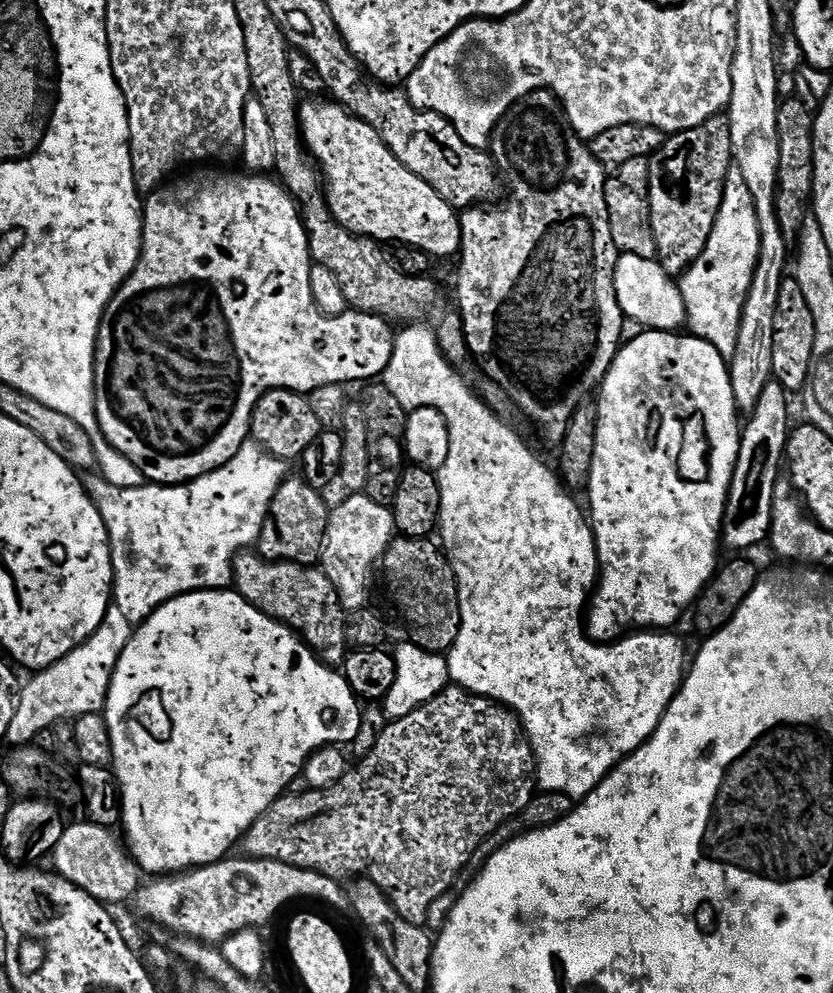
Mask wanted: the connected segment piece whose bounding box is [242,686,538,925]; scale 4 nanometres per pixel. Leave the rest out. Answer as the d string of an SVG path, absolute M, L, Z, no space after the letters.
M455 686L442 689L433 700L427 701L405 717L385 723L385 725L380 732L380 737L373 742L372 749L361 758L360 765L357 768L349 767L336 784L327 788L309 790L300 795L285 794L275 800L270 810L266 810L266 814L258 817L254 826L250 826L250 830L244 833L242 848L244 844L245 850L248 851L245 853L251 859L281 860L290 866L321 872L341 882L347 881L349 877L356 878L363 874L384 891L388 896L388 901L392 903L394 910L403 920L411 924L423 925L430 902L446 894L446 890L458 878L466 862L470 862L470 854L474 854L474 850L478 850L483 840L490 834L494 834L494 830L498 830L498 826L518 816L520 811L532 801L538 788L536 756L532 753L531 743L524 734L524 725L521 724L516 713L505 708L503 704L497 704L495 700L488 700L485 696L473 696L466 689Z

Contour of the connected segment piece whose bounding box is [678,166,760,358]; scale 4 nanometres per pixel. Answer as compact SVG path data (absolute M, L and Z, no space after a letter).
M733 166L726 174L722 206L718 210L714 230L710 230L710 238L706 242L702 254L698 254L698 258L682 273L678 280L682 302L688 315L687 331L698 337L699 340L710 342L710 346L714 346L714 350L718 350L726 358L731 358L734 354L734 346L738 340L738 330L742 320L742 310L758 262L759 249L758 214L754 210L754 198L750 198L750 189L747 188L746 182L742 179L742 170Z

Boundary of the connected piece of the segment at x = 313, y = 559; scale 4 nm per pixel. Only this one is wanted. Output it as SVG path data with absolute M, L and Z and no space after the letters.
M289 475L281 482L279 490L270 502L268 517L258 541L258 551L265 560L319 565L330 511L330 504L320 496L323 496L321 489L310 486L299 475Z

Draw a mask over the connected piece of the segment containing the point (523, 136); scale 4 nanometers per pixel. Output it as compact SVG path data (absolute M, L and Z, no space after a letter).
M547 90L532 92L500 119L500 124L492 131L490 155L502 177L506 188L509 188L508 201L501 208L477 206L465 208L459 213L460 222L460 269L456 272L456 304L460 321L464 327L464 337L469 353L480 359L487 379L508 393L513 405L552 443L558 446L570 424L570 418L577 408L589 399L603 384L614 358L620 352L624 336L626 317L618 306L618 294L614 290L614 270L620 261L621 253L614 246L614 234L610 234L610 214L606 210L604 184L606 173L600 163L592 157L591 147L580 139L572 129L568 116L561 106L559 98Z

